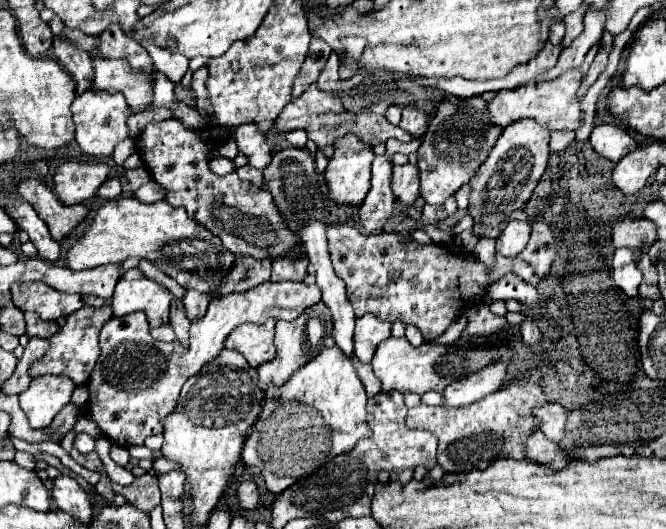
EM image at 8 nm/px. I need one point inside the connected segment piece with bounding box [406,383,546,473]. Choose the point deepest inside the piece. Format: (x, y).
(471, 437)

